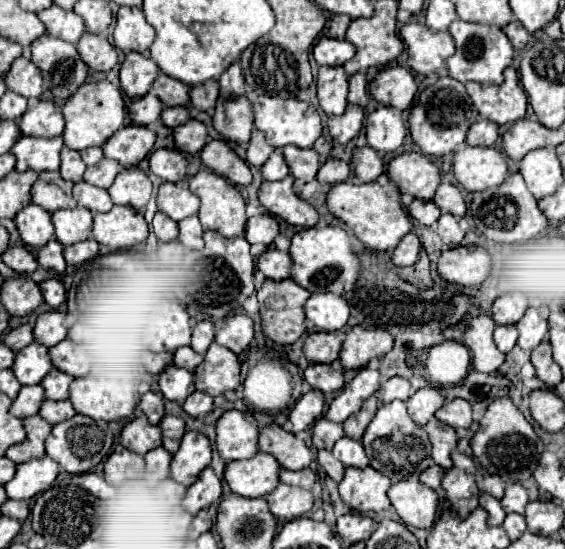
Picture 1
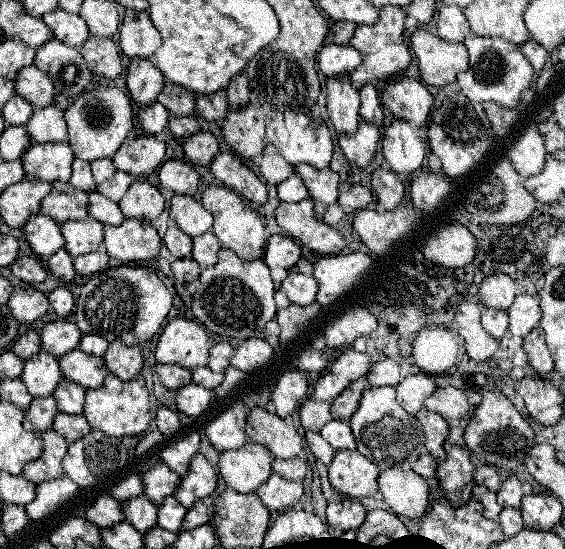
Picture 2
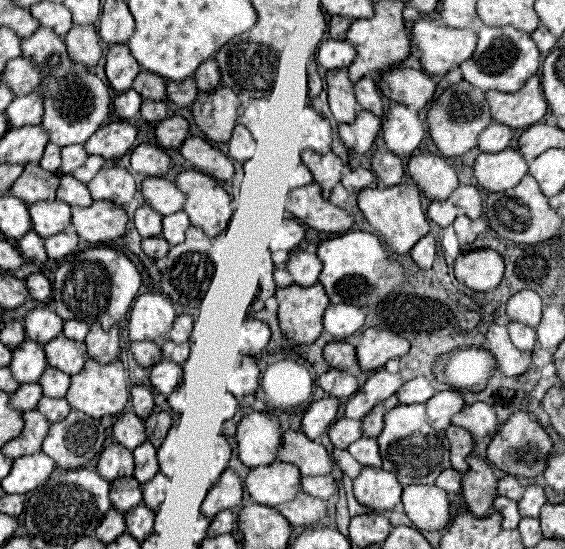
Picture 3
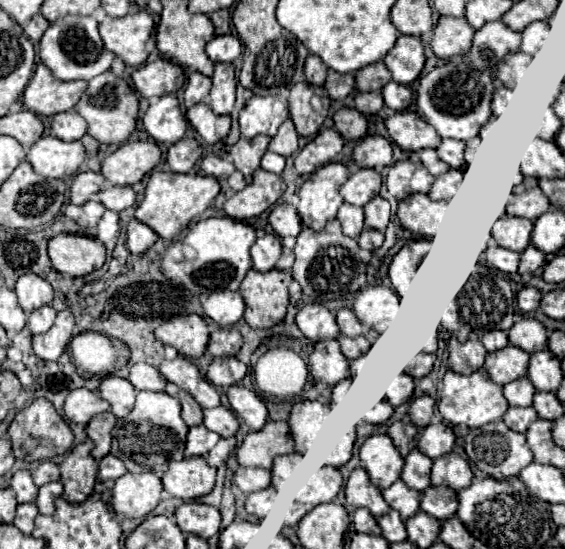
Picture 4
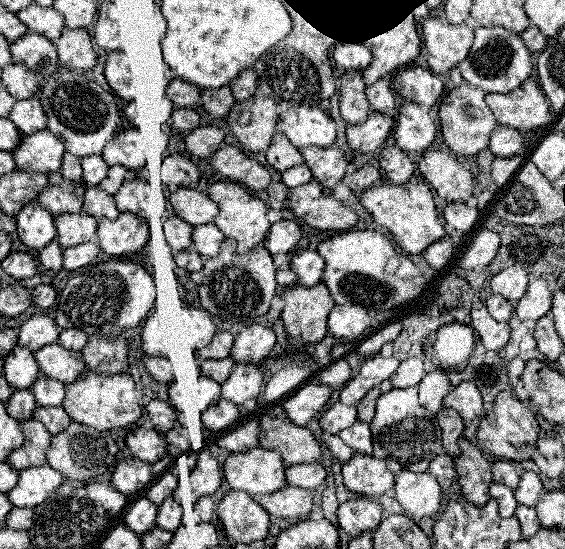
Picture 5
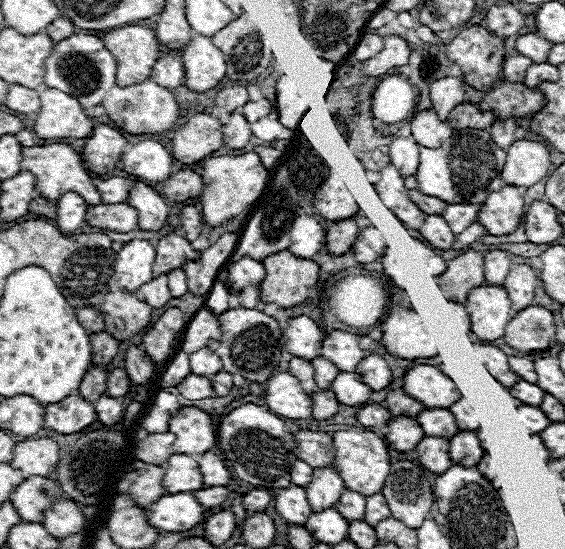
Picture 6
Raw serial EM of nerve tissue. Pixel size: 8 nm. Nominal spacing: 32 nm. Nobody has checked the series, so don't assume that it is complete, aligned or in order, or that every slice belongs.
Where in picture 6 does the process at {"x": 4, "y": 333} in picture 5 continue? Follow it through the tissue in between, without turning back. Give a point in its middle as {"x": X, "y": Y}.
{"x": 301, "y": 539}

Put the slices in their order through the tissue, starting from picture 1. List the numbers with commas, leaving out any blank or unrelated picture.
1, 2, 3, 4, 5, 6

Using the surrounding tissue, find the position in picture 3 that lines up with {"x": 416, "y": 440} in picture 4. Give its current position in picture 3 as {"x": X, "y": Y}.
{"x": 147, "y": 431}

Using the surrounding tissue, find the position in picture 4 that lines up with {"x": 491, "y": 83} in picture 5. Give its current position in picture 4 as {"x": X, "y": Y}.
{"x": 81, "y": 71}

